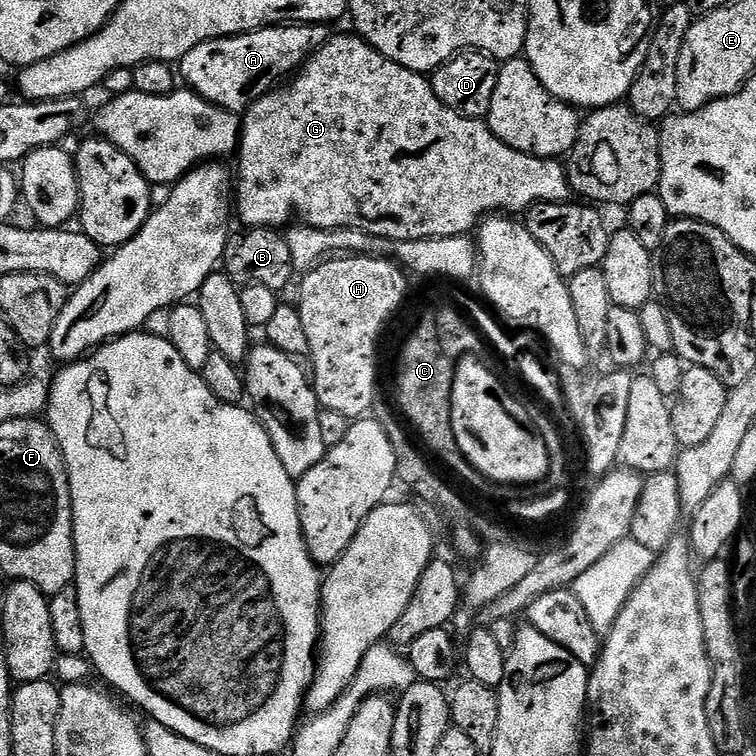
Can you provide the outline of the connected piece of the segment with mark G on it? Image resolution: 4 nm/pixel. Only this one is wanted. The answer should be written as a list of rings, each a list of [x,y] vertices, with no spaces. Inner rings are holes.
[[[335,35],[329,39],[328,43],[323,48],[317,49],[317,52],[309,58],[308,63],[295,73],[291,83],[287,86],[277,87],[266,96],[261,96],[248,109],[242,120],[242,135],[238,149],[238,157],[240,156],[238,172],[410,172],[412,174],[410,178],[416,180],[412,186],[412,194],[416,194],[416,202],[418,202],[418,210],[420,210],[418,212],[420,228],[418,230],[412,228],[412,234],[426,232],[433,238],[463,236],[471,233],[481,221],[493,214],[516,214],[512,212],[524,214],[534,204],[562,204],[569,199],[568,174],[565,165],[559,159],[515,152],[513,148],[506,146],[506,142],[502,142],[492,133],[491,128],[483,119],[462,116],[459,112],[450,110],[443,104],[438,98],[438,94],[434,94],[432,81],[427,75],[411,72],[398,66],[398,62],[386,58],[381,52],[371,48],[365,40],[360,39],[359,35],[351,35],[338,37]]]

